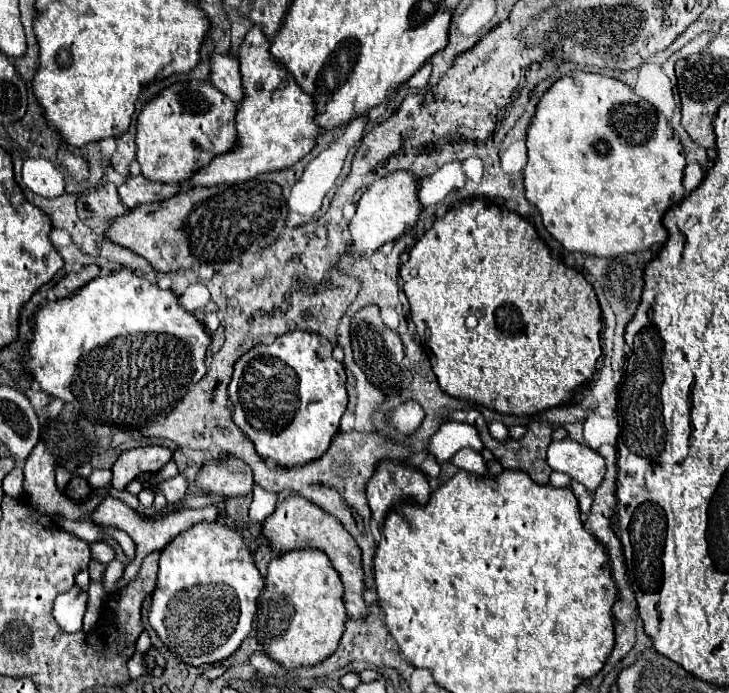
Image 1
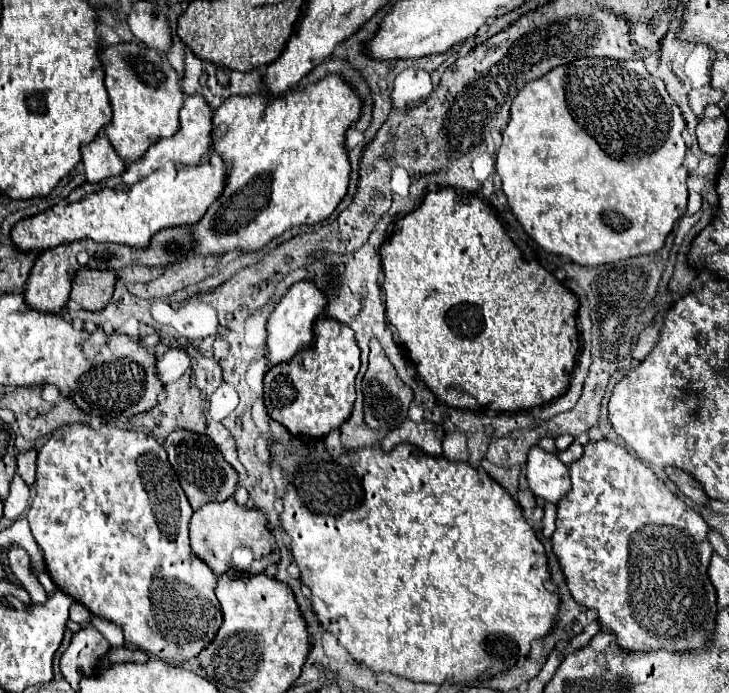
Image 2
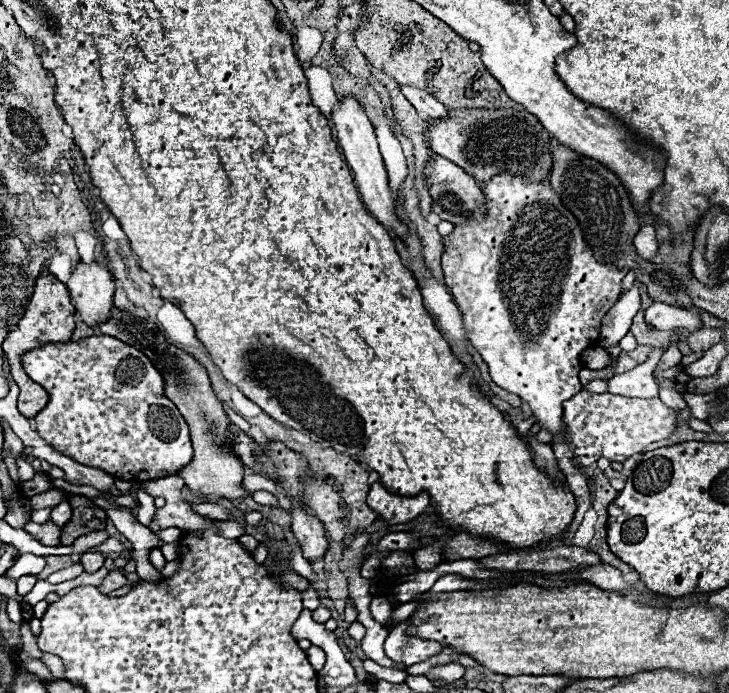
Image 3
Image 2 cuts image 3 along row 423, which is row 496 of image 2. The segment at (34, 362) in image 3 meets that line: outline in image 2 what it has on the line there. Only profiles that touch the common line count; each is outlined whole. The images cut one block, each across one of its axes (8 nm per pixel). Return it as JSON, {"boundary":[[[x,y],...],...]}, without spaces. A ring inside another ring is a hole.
{"boundary":[[[66,424],[60,426],[50,440],[42,446],[36,458],[36,498],[32,500],[30,506],[30,530],[36,540],[36,544],[44,552],[44,562],[50,578],[54,584],[68,596],[72,596],[76,602],[86,606],[92,614],[116,624],[124,632],[124,642],[134,648],[146,650],[150,656],[156,656],[168,664],[176,664],[188,658],[194,658],[216,634],[220,628],[222,616],[220,616],[220,604],[214,596],[214,586],[216,586],[216,576],[212,570],[192,552],[190,540],[188,540],[188,522],[192,516],[192,508],[186,500],[184,490],[178,484],[178,478],[166,458],[166,450],[148,434],[144,432],[132,432],[132,430],[122,430],[116,426],[102,424],[98,430],[94,430],[88,424]]]}

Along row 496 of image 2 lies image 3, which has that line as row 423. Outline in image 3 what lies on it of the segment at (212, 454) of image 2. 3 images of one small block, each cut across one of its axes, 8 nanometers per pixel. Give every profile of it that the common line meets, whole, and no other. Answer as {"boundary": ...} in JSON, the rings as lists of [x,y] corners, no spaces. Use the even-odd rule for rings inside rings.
{"boundary":[[[112,306],[110,318],[102,324],[96,324],[96,328],[106,336],[114,336],[134,348],[140,348],[156,364],[156,368],[164,372],[162,374],[166,382],[164,392],[178,406],[178,410],[182,412],[184,420],[190,426],[194,458],[184,470],[178,472],[178,476],[184,478],[186,486],[196,494],[220,496],[226,500],[248,496],[248,492],[240,486],[244,478],[244,466],[240,460],[236,460],[236,456],[230,450],[230,442],[232,442],[232,434],[228,430],[230,420],[222,408],[222,402],[212,392],[206,368],[200,362],[196,362],[192,356],[188,356],[184,350],[176,348],[174,344],[168,344],[168,340],[158,332],[152,320],[132,316],[130,312],[124,312],[116,306]]]}

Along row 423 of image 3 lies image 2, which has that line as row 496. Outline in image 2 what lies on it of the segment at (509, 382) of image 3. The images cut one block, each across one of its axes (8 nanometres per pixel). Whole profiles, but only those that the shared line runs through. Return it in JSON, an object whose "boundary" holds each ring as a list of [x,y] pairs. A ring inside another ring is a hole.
{"boundary":[[[534,446],[528,454],[528,470],[526,470],[530,490],[546,500],[556,504],[570,486],[568,468],[558,460],[556,454],[544,452],[540,446]]]}

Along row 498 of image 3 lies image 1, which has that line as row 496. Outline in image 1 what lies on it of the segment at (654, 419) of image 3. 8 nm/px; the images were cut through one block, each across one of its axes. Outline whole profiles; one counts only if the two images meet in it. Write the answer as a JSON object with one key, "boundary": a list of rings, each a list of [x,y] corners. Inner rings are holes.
{"boundary":[[[572,480],[570,488],[572,488],[574,496],[578,498],[578,504],[580,504],[582,514],[586,516],[586,514],[590,512],[590,506],[592,506],[592,496],[590,496],[590,492],[588,492],[588,490],[586,490],[586,488],[584,488],[580,482],[576,482],[576,480]]]}

